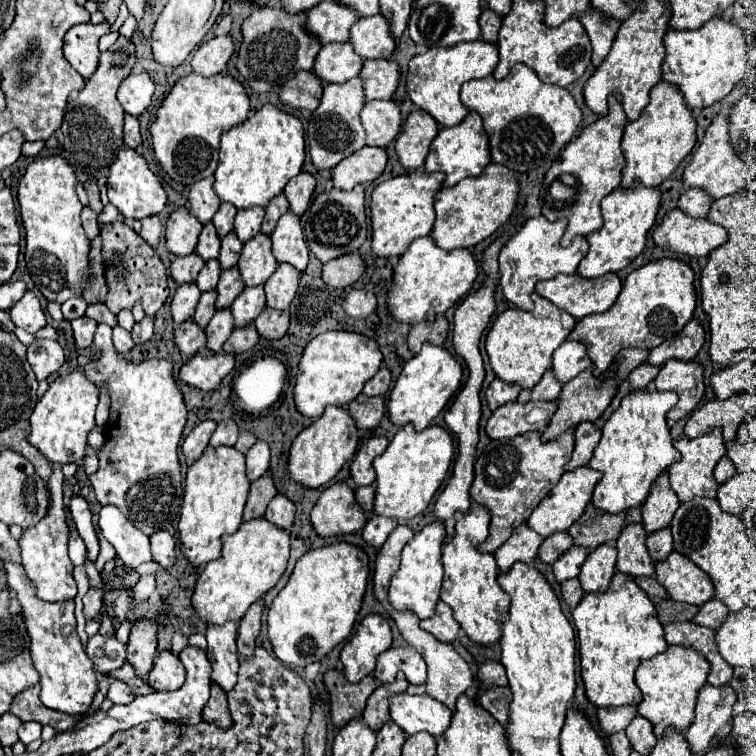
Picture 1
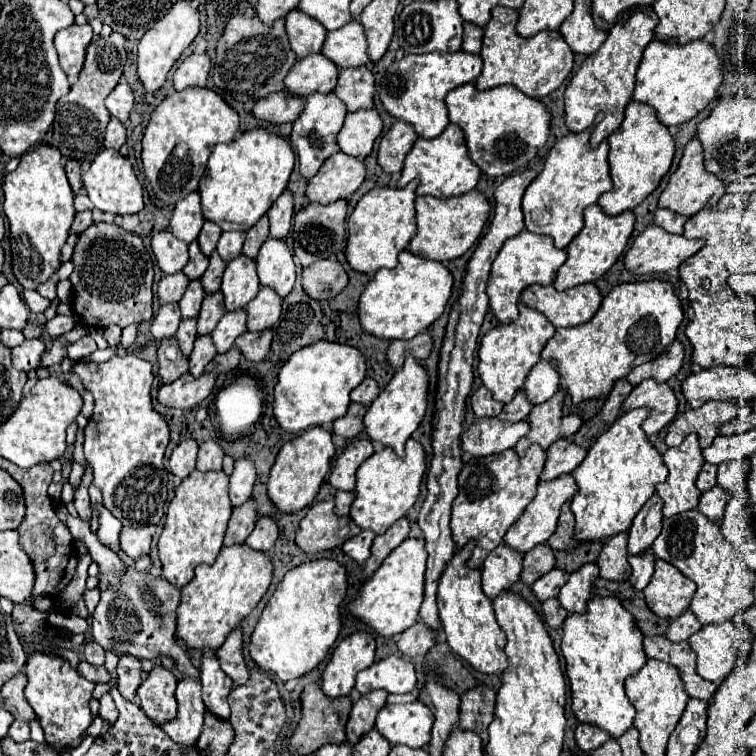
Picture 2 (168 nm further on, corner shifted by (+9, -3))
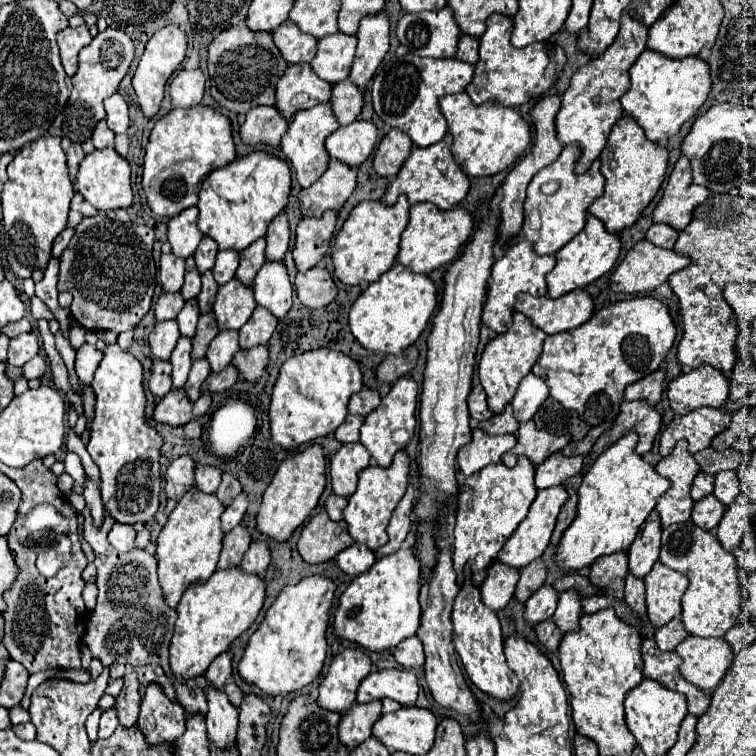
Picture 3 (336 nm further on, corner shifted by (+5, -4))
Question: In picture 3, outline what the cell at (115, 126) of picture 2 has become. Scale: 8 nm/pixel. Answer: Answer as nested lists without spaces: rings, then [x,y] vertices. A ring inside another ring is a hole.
[[[99,121],[95,131],[93,131],[93,145],[97,149],[107,149],[107,147],[113,147],[115,145],[115,133],[107,127],[105,121]]]

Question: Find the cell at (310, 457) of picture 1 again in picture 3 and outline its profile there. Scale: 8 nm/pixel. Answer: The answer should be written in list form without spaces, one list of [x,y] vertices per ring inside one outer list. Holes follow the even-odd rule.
[[[317,443],[309,445],[305,451],[299,451],[283,459],[269,487],[263,493],[263,503],[257,513],[257,529],[275,541],[289,539],[291,533],[317,507],[317,501],[325,489],[325,467],[327,467],[327,457],[323,453],[323,447]]]

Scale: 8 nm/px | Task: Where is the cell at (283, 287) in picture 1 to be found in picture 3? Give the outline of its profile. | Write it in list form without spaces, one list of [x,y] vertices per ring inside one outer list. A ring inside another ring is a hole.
[[[257,307],[253,311],[253,315],[249,317],[249,321],[239,329],[239,343],[241,349],[249,349],[261,343],[267,343],[273,335],[277,327],[277,321],[273,319],[273,315],[269,315],[269,311],[265,311],[265,307]]]

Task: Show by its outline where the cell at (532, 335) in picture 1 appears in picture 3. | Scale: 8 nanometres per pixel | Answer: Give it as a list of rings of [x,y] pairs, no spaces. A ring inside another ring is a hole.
[[[513,313],[513,325],[487,343],[479,361],[479,381],[487,393],[487,403],[493,413],[501,413],[505,405],[513,399],[519,381],[531,371],[535,359],[541,355],[543,341],[545,333],[539,327],[533,327],[533,323],[525,319],[525,315]]]

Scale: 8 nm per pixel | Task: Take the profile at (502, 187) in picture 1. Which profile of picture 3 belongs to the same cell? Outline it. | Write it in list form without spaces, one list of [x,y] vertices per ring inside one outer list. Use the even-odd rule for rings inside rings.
[[[417,203],[411,207],[411,221],[401,235],[401,251],[397,261],[417,273],[429,273],[441,265],[453,263],[461,253],[461,247],[473,235],[473,227],[473,215],[463,207],[441,211],[433,207],[433,203]]]

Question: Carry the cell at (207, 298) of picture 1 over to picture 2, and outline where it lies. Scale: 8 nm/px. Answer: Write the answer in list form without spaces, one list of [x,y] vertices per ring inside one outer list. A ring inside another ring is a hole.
[[[187,318],[187,320],[181,322],[181,326],[179,326],[177,334],[175,334],[177,346],[181,348],[181,352],[183,352],[185,358],[189,358],[189,354],[193,350],[193,342],[195,342],[195,336],[197,336],[195,326],[197,326],[197,318]]]

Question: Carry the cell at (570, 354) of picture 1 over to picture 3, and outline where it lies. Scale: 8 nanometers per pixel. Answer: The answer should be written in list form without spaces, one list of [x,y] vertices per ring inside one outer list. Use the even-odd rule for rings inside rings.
[[[533,373],[525,375],[519,383],[519,389],[517,389],[513,401],[511,401],[517,421],[519,423],[529,421],[547,397],[549,397],[549,387],[547,387],[545,379],[541,379],[539,375],[533,375]]]

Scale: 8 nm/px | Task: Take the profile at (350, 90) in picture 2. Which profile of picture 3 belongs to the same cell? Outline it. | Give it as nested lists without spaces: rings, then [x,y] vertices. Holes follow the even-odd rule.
[[[347,77],[341,83],[333,85],[331,105],[333,105],[337,121],[341,125],[349,125],[349,123],[353,123],[361,115],[361,109],[365,105],[365,101],[363,101],[363,89],[353,87],[351,79]]]

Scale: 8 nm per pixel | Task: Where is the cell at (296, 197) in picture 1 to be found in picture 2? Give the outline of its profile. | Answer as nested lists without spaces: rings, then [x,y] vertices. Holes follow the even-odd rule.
[[[283,192],[275,204],[271,206],[269,210],[269,236],[271,238],[277,238],[277,240],[283,240],[287,234],[289,234],[289,228],[291,228],[291,220],[293,220],[293,196],[291,192]]]

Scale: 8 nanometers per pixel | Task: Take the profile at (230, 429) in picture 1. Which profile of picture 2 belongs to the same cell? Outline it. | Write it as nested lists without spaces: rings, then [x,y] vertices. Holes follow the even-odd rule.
[[[207,440],[199,446],[199,456],[197,456],[197,470],[199,472],[221,470],[221,462],[223,462],[223,450],[217,442]]]

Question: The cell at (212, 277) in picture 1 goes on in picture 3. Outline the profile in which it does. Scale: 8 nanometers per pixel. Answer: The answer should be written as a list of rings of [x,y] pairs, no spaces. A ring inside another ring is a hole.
[[[189,299],[189,301],[185,303],[185,307],[181,309],[181,313],[177,315],[177,323],[179,323],[181,335],[193,337],[193,335],[195,335],[195,327],[197,327],[197,319],[199,319],[197,299]]]

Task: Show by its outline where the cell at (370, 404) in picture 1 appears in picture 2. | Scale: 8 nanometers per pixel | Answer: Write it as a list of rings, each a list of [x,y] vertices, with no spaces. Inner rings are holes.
[[[351,404],[347,414],[341,416],[337,422],[333,422],[333,434],[343,436],[343,438],[355,438],[357,434],[363,432],[363,416],[367,408],[363,404]]]

